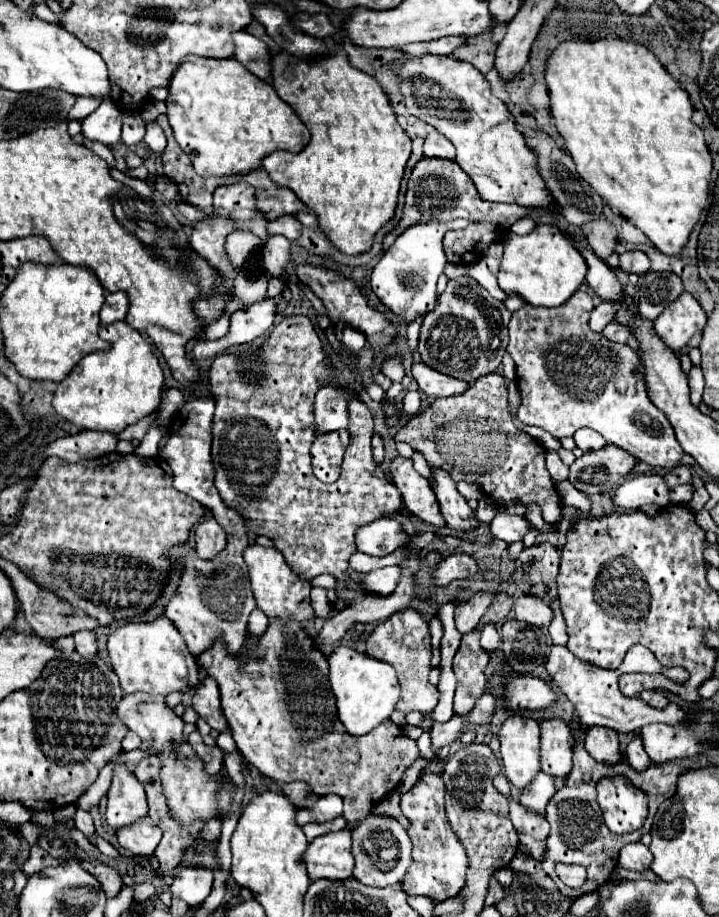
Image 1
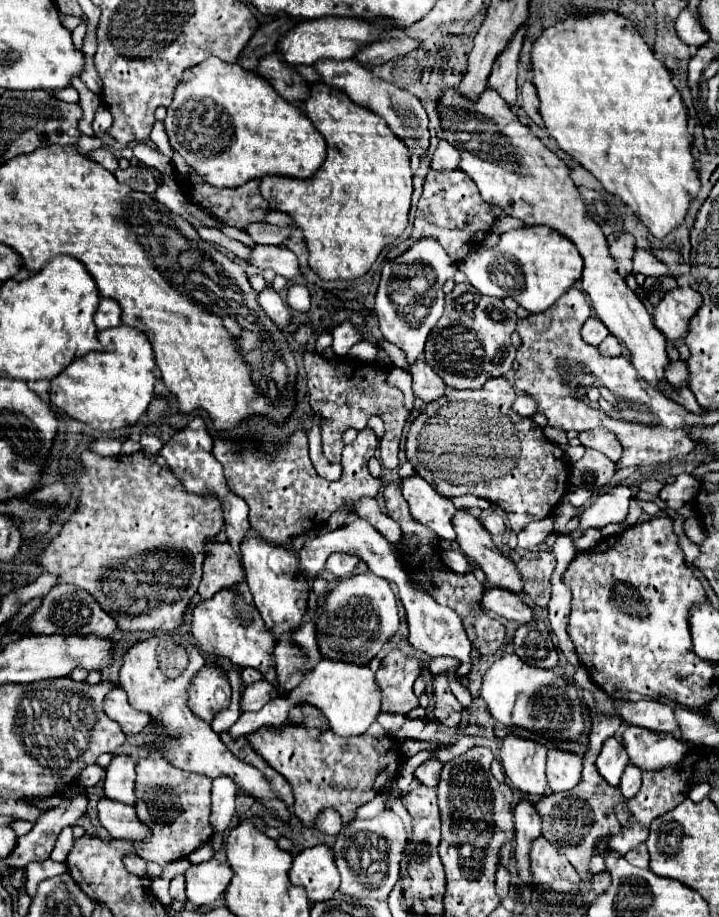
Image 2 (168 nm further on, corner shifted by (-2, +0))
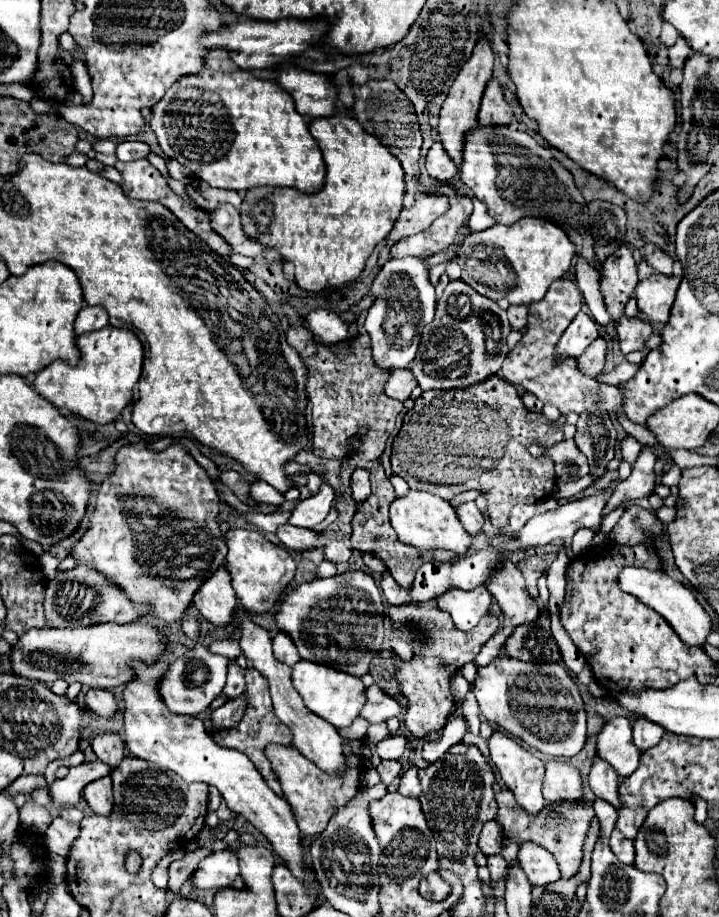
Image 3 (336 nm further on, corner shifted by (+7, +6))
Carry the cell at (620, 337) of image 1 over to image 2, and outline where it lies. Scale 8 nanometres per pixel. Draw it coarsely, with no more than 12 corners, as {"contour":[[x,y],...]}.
{"contour":[[609,334],[597,348],[603,356],[619,356],[619,340]]}

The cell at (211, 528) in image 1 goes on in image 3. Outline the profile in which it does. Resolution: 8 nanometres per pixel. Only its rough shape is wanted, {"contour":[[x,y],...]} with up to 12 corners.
{"contour":[[220,566],[196,592],[194,606],[218,626],[230,624],[236,594]]}

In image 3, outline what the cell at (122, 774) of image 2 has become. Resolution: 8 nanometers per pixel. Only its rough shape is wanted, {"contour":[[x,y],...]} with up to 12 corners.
{"contour":[[120,734],[94,736],[92,750],[116,770],[124,758]]}

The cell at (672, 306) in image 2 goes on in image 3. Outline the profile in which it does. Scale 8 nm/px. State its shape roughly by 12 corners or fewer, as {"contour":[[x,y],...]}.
{"contour":[[654,272],[634,296],[642,318],[666,324],[678,276]]}

